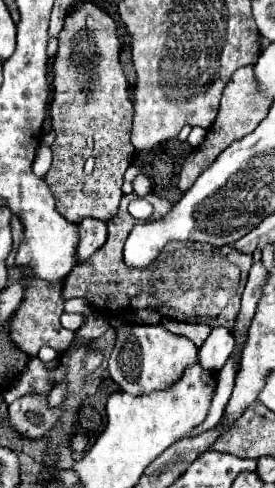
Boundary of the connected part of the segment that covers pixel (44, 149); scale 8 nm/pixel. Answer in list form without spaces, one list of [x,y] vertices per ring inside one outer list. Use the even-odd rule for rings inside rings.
[[[40,144],[38,150],[36,150],[36,158],[32,162],[32,172],[38,176],[38,178],[44,178],[48,168],[50,168],[50,162],[52,162],[52,148],[48,144]]]

